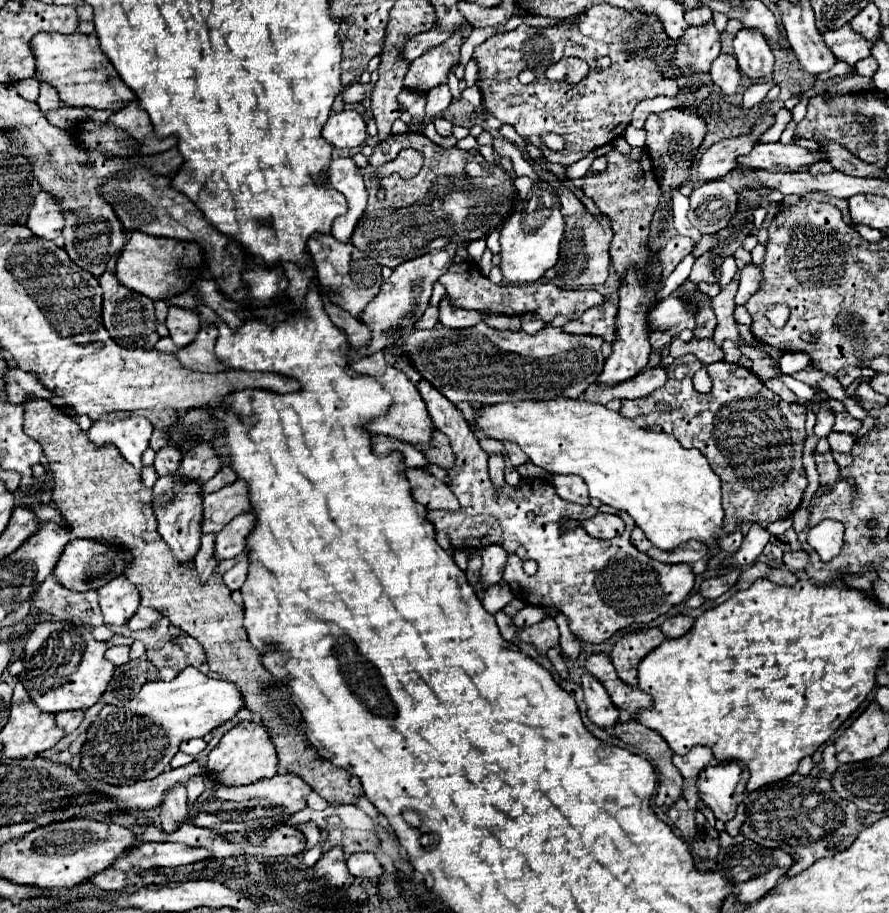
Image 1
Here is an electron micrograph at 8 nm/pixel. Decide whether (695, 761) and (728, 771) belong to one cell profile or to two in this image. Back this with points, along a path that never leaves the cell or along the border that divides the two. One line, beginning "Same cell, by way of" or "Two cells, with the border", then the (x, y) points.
Two cells, with the border (701, 800), (697, 788), (697, 782), (700, 773), (704, 769), (706, 769), (706, 767), (709, 767), (716, 761)

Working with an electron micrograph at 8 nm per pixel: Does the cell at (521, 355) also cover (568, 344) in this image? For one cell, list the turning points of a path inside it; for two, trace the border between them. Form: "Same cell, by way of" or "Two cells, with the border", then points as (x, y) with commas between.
Same cell, by way of (544, 352)

